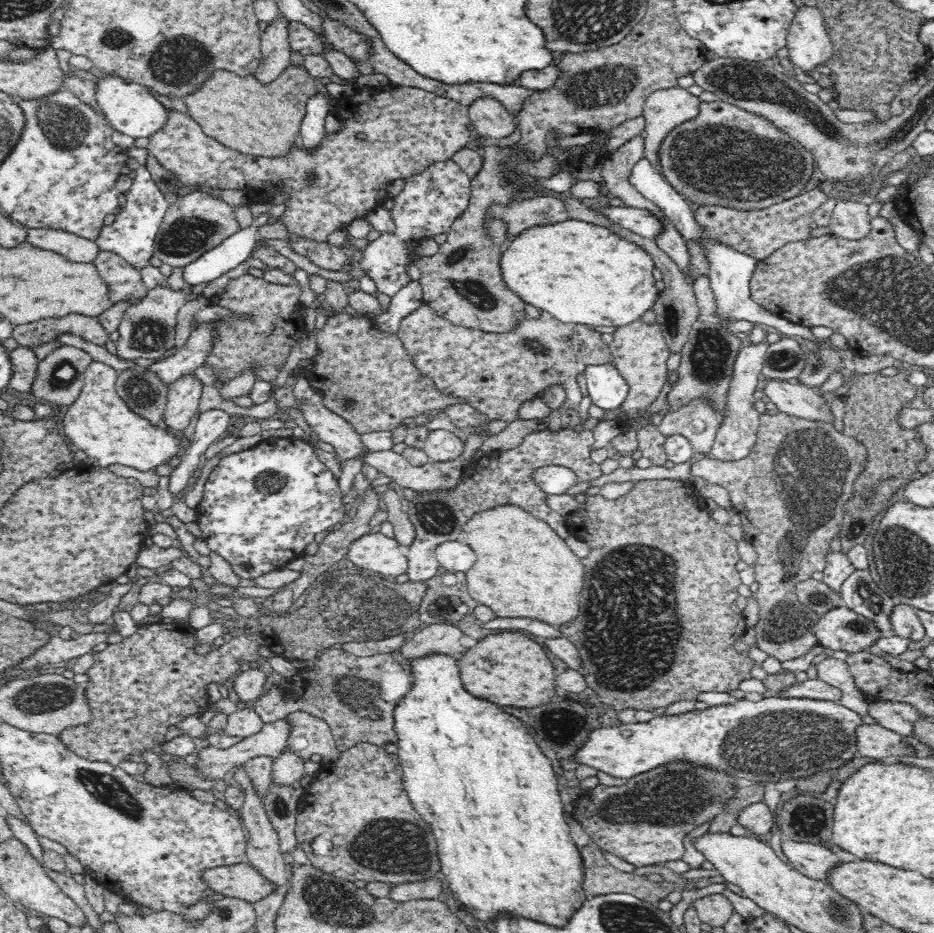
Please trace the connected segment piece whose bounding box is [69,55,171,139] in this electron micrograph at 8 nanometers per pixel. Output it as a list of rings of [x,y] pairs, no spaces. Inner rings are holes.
[[[72,55],[69,59],[69,66],[76,66],[79,70],[92,71],[98,76],[98,82],[96,82],[96,102],[100,112],[107,119],[113,130],[118,130],[126,136],[132,136],[132,138],[142,138],[152,136],[152,134],[162,130],[166,126],[170,111],[166,109],[154,96],[148,91],[148,87],[126,82],[119,76],[113,74],[101,74],[99,71],[95,71],[92,61],[89,58]]]

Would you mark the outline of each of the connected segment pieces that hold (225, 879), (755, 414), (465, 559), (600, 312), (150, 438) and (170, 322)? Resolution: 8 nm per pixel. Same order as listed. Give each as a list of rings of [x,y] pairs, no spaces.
[[[249,862],[206,870],[202,878],[208,883],[208,888],[226,897],[241,898],[249,903],[262,900],[276,888]]]
[[[766,338],[760,344],[751,344],[741,348],[733,364],[733,379],[727,394],[725,412],[715,436],[714,444],[710,450],[710,456],[720,461],[742,460],[752,452],[752,446],[756,444],[756,430],[760,426],[760,412],[754,405],[754,391],[761,387],[763,376],[761,370],[764,357],[768,350]]]
[[[462,540],[446,541],[436,547],[435,555],[439,566],[453,572],[466,572],[472,568],[477,556],[474,549]]]
[[[570,219],[560,224],[536,226],[510,240],[502,254],[502,277],[506,287],[524,302],[550,312],[560,322],[594,326],[626,326],[653,308],[661,294],[652,275],[655,262],[634,242],[590,222]]]
[[[92,361],[86,368],[80,396],[68,407],[62,418],[67,442],[86,452],[85,463],[96,467],[124,464],[145,472],[168,463],[174,456],[180,455],[180,440],[165,425],[152,424],[132,412],[116,392],[117,372],[98,361]]]
[[[163,283],[148,290],[148,294],[138,304],[131,304],[119,324],[120,338],[115,344],[117,356],[125,360],[136,360],[136,358],[156,360],[162,358],[168,350],[176,347],[175,326],[180,308],[189,300],[202,296],[202,294],[191,293],[189,287],[186,285],[182,290],[174,291],[168,287],[167,283]]]

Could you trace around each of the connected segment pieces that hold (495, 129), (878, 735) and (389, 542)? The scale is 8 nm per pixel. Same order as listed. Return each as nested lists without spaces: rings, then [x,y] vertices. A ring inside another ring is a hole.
[[[494,98],[474,100],[468,106],[468,115],[480,136],[484,136],[488,141],[504,138],[517,127],[513,115]]]
[[[862,724],[856,728],[855,735],[858,743],[857,756],[886,761],[895,757],[904,760],[907,755],[916,756],[913,748],[903,744],[902,735],[878,724]]]
[[[379,532],[354,540],[346,558],[349,564],[354,564],[364,571],[396,577],[407,573],[405,551],[406,548],[395,538],[389,538]]]

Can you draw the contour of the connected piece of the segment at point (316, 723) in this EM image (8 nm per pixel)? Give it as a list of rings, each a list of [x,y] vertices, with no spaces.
[[[303,711],[294,712],[286,720],[291,724],[287,747],[302,761],[308,761],[314,754],[322,757],[323,764],[340,759],[341,751],[337,748],[330,726],[324,720]]]

